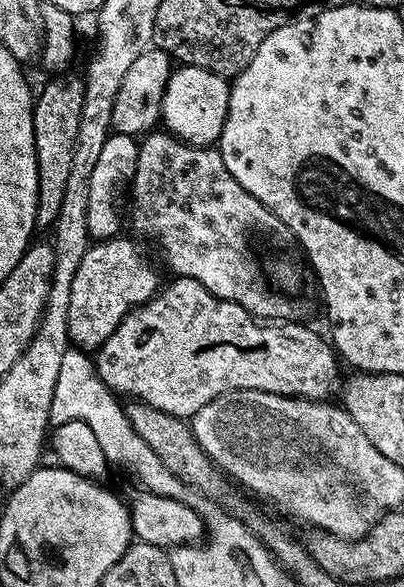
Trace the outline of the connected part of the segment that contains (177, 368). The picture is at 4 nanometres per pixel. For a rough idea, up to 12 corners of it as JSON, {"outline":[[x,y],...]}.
{"outline":[[165,282],[95,352],[117,396],[187,420],[219,395],[328,401],[331,342]]}

